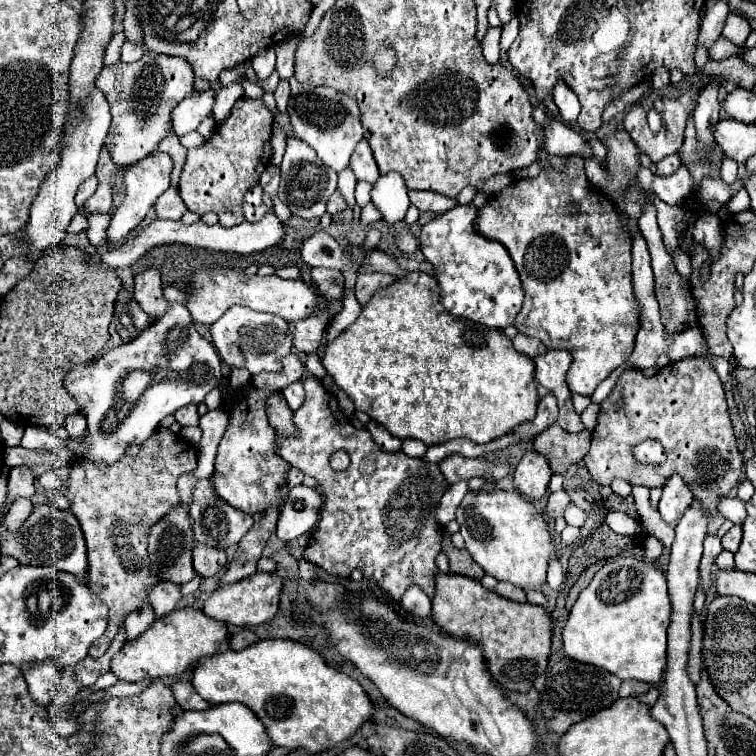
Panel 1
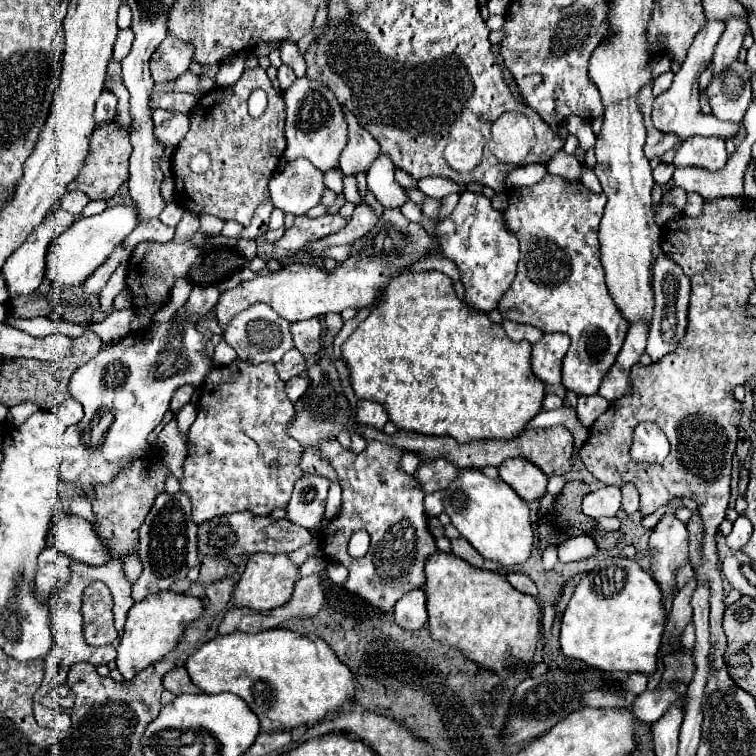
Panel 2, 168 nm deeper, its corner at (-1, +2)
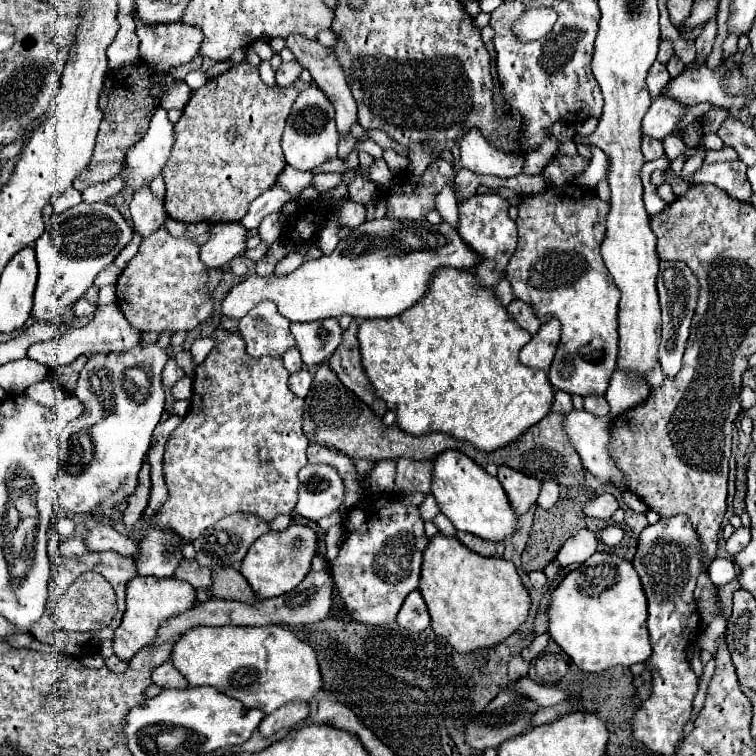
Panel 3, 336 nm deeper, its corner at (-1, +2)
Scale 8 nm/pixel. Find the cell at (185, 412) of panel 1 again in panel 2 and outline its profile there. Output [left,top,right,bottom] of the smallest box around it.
[170,387,194,415]

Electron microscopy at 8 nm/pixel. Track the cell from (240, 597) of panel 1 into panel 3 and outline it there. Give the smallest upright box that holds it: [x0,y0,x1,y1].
[242,525,318,599]

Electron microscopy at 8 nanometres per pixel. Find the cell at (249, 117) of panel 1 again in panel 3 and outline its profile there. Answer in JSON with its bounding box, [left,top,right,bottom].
[164,61,306,223]

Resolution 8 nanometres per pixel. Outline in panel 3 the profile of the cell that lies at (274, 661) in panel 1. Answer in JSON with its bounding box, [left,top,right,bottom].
[170,625,322,713]

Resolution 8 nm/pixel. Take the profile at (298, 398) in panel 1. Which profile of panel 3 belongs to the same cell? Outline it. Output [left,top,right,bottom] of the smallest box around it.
[290,369,312,397]

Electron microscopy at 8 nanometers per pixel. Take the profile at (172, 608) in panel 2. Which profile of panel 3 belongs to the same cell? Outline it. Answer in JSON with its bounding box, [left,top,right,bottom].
[114,575,196,661]

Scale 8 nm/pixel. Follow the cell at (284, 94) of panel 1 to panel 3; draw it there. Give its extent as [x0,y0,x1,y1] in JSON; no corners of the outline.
[275,61,302,87]

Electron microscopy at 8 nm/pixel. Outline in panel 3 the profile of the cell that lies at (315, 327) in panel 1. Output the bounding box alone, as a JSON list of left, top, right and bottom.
[290,319,342,365]

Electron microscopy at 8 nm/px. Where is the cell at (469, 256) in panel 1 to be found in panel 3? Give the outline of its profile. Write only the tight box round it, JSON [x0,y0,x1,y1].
[458,193,518,271]

